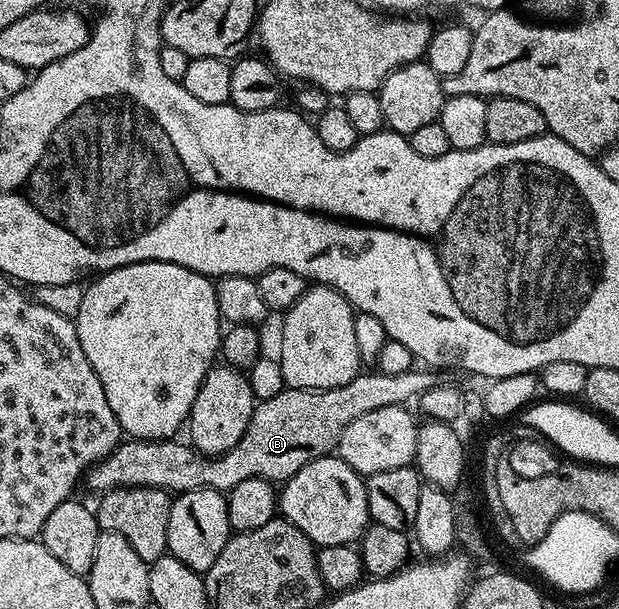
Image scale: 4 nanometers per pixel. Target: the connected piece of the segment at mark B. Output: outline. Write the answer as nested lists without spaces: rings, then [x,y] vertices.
[[[414,366],[406,374],[382,374],[378,370],[364,370],[356,375],[353,380],[346,382],[346,386],[338,386],[337,388],[327,388],[326,390],[318,390],[317,388],[290,388],[285,387],[284,391],[274,394],[274,398],[266,398],[259,401],[256,408],[252,411],[250,418],[250,426],[246,426],[246,434],[242,434],[242,438],[230,450],[226,450],[220,456],[203,456],[202,453],[196,451],[195,448],[189,446],[187,443],[176,444],[175,439],[170,440],[134,440],[131,438],[125,439],[123,442],[117,444],[116,449],[111,452],[104,460],[99,460],[93,468],[88,470],[86,477],[86,484],[96,491],[96,494],[103,494],[114,490],[115,488],[161,488],[162,491],[169,494],[179,494],[188,491],[198,490],[199,488],[213,488],[214,490],[227,494],[231,492],[234,486],[238,486],[238,482],[242,482],[246,478],[262,478],[269,482],[283,482],[289,480],[294,474],[298,474],[298,470],[302,470],[302,466],[306,466],[310,462],[314,462],[318,458],[327,456],[336,452],[336,444],[342,438],[342,430],[346,430],[346,426],[350,426],[350,422],[354,422],[354,418],[362,418],[362,414],[366,414],[370,410],[382,410],[382,406],[408,406],[411,405],[423,392],[436,387],[437,377],[431,376],[433,373],[419,372],[419,367]]]

